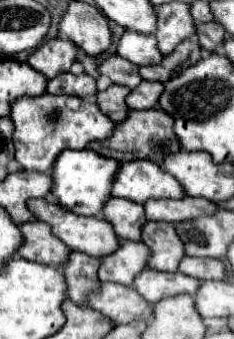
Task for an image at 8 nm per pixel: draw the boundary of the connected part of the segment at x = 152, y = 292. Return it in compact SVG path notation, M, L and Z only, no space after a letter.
M143 269L135 281L133 281L133 289L147 299L151 305L157 303L159 299L177 295L177 293L189 293L195 295L199 287L199 281L183 275L183 273L163 273L163 271L155 271L155 269Z

